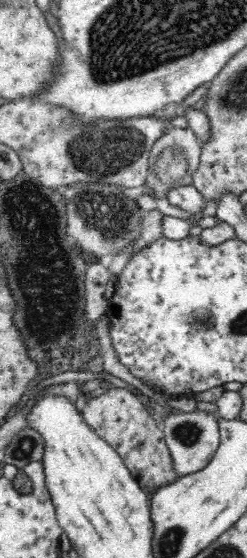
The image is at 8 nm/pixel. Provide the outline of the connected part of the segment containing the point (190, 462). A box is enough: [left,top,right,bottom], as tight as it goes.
[160,412,220,477]

